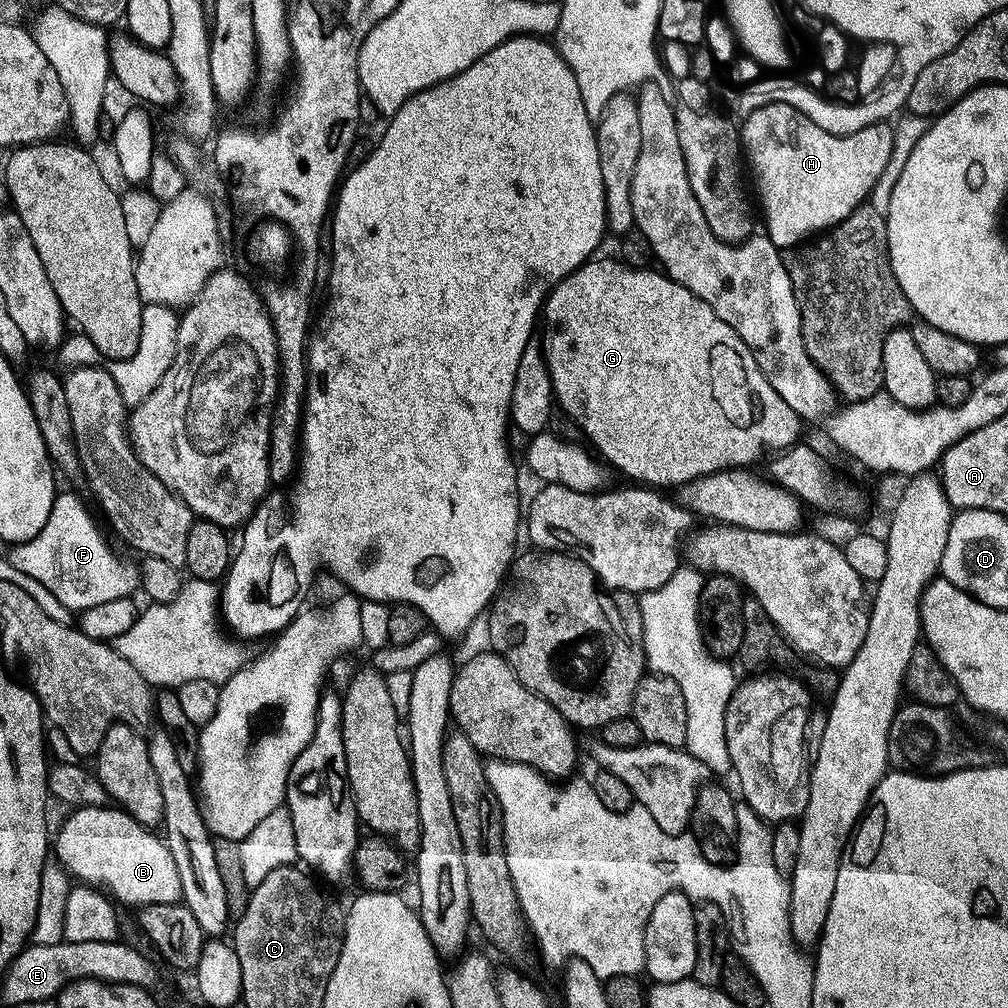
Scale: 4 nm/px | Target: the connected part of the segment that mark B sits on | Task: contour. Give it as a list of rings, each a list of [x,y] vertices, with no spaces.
[[[119,806],[77,807],[72,814],[65,818],[60,833],[54,836],[54,856],[60,859],[57,860],[59,867],[85,885],[107,889],[120,904],[174,904],[181,899],[182,878],[178,878],[178,866],[174,864],[167,844],[157,833],[156,836],[152,833],[155,831],[151,827],[138,823]]]

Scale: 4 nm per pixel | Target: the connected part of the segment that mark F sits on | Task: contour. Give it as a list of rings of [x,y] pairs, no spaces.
[[[61,491],[52,503],[46,526],[42,526],[34,538],[23,540],[11,551],[6,556],[8,561],[22,570],[22,574],[30,574],[34,582],[42,582],[72,614],[82,613],[90,606],[102,606],[102,602],[129,598],[138,588],[137,565],[112,552],[95,518],[72,492]]]

